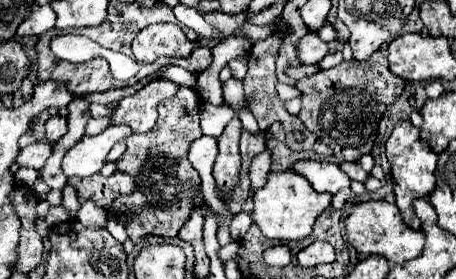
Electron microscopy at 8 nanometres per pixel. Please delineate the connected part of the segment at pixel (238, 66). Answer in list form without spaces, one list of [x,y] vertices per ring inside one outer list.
[[[236,57],[236,59],[232,59],[230,63],[228,63],[228,67],[232,69],[232,77],[236,77],[236,79],[244,79],[244,75],[246,75],[246,65],[248,65],[248,59],[246,57]]]

